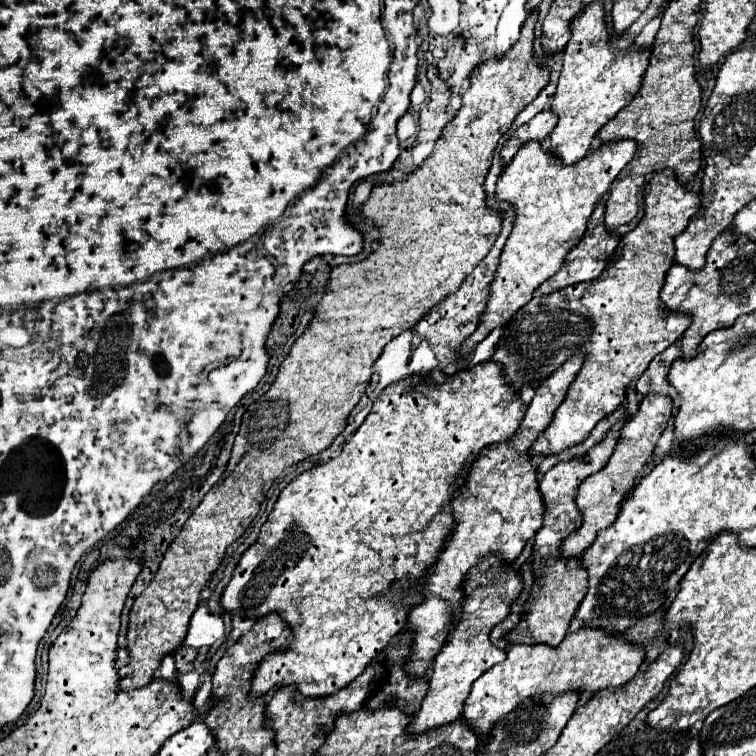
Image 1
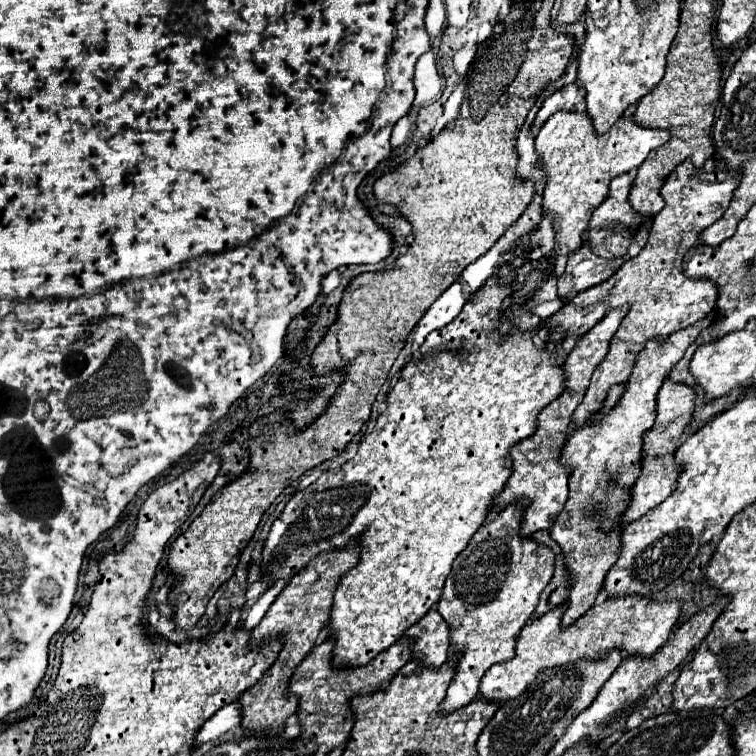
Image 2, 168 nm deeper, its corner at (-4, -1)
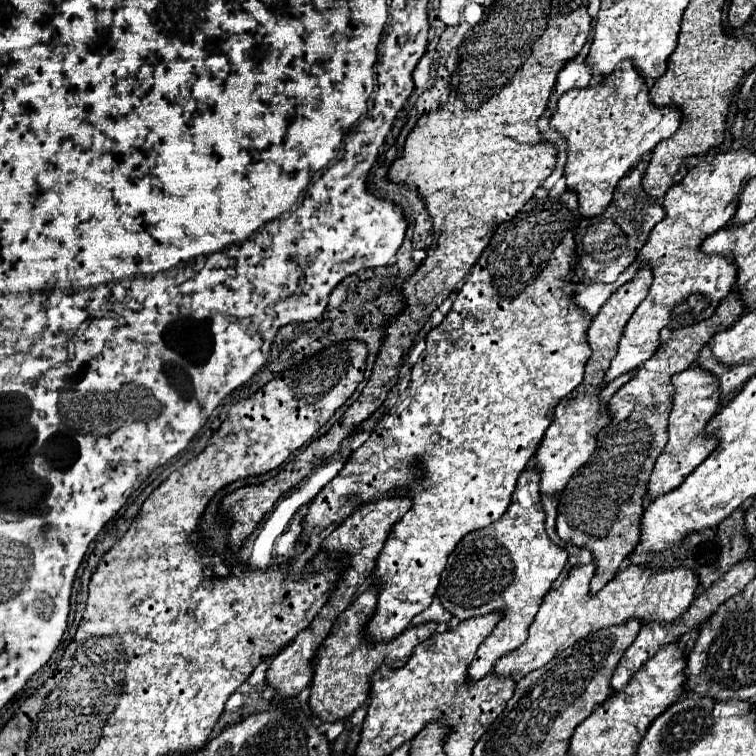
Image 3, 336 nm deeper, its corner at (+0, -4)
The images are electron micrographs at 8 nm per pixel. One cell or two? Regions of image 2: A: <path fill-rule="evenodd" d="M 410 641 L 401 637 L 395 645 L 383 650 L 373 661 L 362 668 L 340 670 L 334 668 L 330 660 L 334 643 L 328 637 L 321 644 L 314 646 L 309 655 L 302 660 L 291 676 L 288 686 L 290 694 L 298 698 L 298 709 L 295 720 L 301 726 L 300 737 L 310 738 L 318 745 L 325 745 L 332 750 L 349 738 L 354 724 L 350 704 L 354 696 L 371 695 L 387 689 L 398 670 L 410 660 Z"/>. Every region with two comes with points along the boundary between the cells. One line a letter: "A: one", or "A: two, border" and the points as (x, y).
A: one

